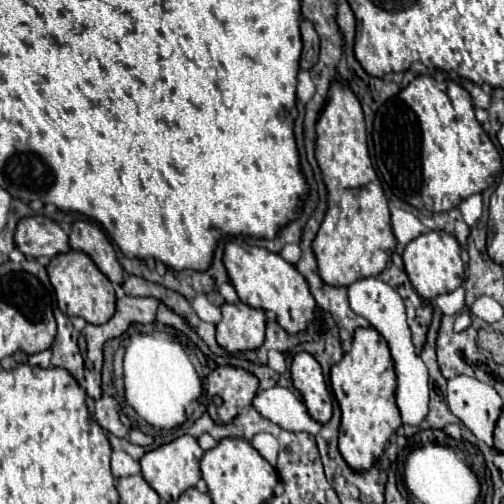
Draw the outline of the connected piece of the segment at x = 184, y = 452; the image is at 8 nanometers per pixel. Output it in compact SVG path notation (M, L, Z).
M181 435L171 443L147 451L139 463L145 481L157 491L161 501L177 501L185 489L195 487L195 483L201 479L201 471L199 471L201 457L203 457L203 449L199 447L197 439L191 435Z

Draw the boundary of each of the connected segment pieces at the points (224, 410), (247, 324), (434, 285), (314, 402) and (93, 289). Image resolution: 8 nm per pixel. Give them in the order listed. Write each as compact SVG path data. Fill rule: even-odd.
M233 365L217 367L207 377L207 411L217 423L227 423L251 407L257 389L259 379L253 373Z
M243 301L225 303L221 307L223 319L217 325L217 343L235 353L257 349L265 337L265 311L255 309Z
M427 231L413 239L411 243L405 245L403 249L403 263L405 263L405 273L409 275L409 281L413 289L423 297L423 299L435 299L441 293L449 293L461 285L465 279L465 267L461 261L461 251L459 243L453 235L449 233L439 233L439 231Z
M305 351L297 353L291 363L291 379L311 417L315 417L319 423L327 423L331 419L333 405L317 359Z
M75 249L61 253L51 259L51 263L47 265L47 273L49 273L51 285L55 287L59 309L65 315L83 317L87 323L93 323L93 325L107 323L113 317L115 301L117 301L113 283L97 269L97 265L91 261L87 253L75 251Z

